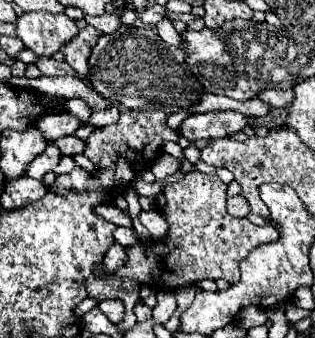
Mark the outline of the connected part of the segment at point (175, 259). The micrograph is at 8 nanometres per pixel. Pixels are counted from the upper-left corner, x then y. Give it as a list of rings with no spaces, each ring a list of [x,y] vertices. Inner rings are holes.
[[[190,171],[184,179],[164,185],[166,207],[164,217],[170,225],[170,235],[164,241],[138,243],[126,247],[128,263],[114,273],[116,277],[130,277],[140,283],[148,283],[156,289],[176,291],[194,285],[200,279],[224,279],[238,283],[238,263],[258,245],[278,239],[278,231],[272,225],[252,225],[248,219],[238,219],[226,211],[226,183],[216,175]]]

